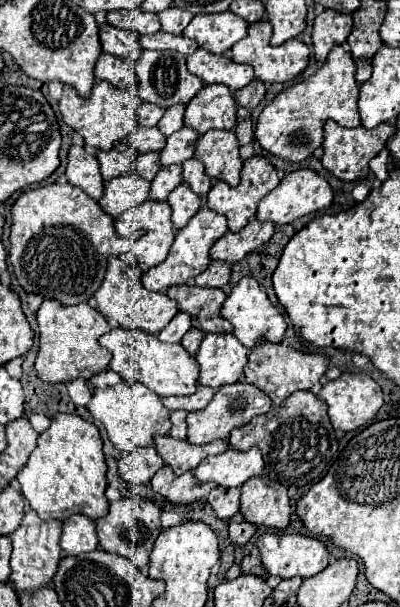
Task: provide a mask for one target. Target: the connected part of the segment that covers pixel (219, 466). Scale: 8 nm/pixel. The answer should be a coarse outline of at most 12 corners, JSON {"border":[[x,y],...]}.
{"border":[[227,448],[195,470],[201,482],[243,486],[263,472],[259,448]]}

